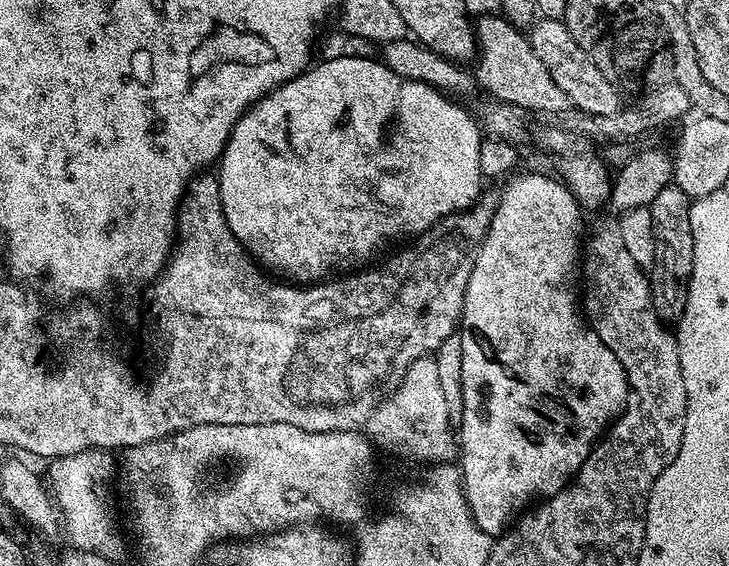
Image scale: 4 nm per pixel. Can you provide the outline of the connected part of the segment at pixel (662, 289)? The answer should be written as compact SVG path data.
M669 186L660 190L654 202L648 205L654 238L654 258L650 269L652 304L664 322L679 321L686 306L688 279L694 266L694 230L690 230L689 203L690 198L680 188Z

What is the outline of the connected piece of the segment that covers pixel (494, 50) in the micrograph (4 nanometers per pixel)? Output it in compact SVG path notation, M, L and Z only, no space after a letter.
M493 13L481 15L474 24L476 29L477 55L474 62L474 75L477 85L490 92L495 101L503 104L514 105L518 109L522 109L525 113L540 112L542 114L564 114L573 109L569 98L554 82L554 78L550 75L550 70L546 69L542 60L532 48L529 37L517 25L508 21L503 15Z

